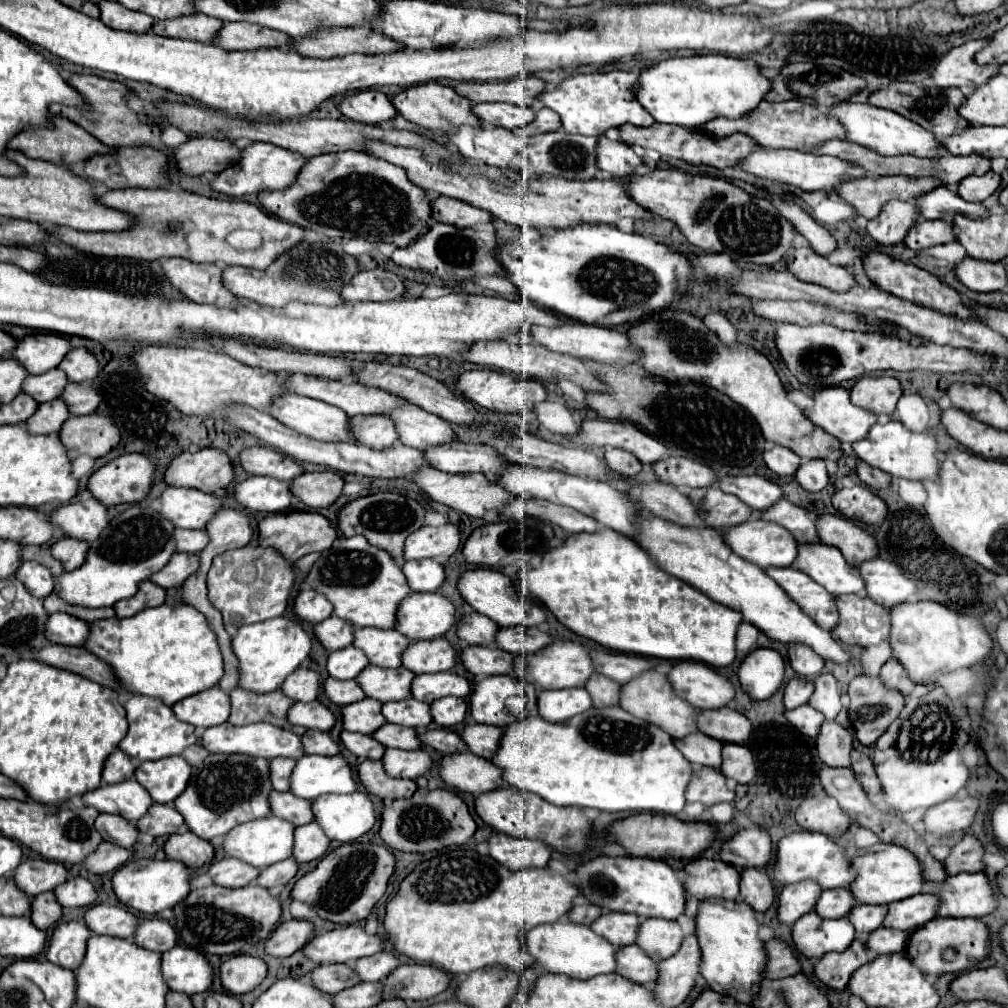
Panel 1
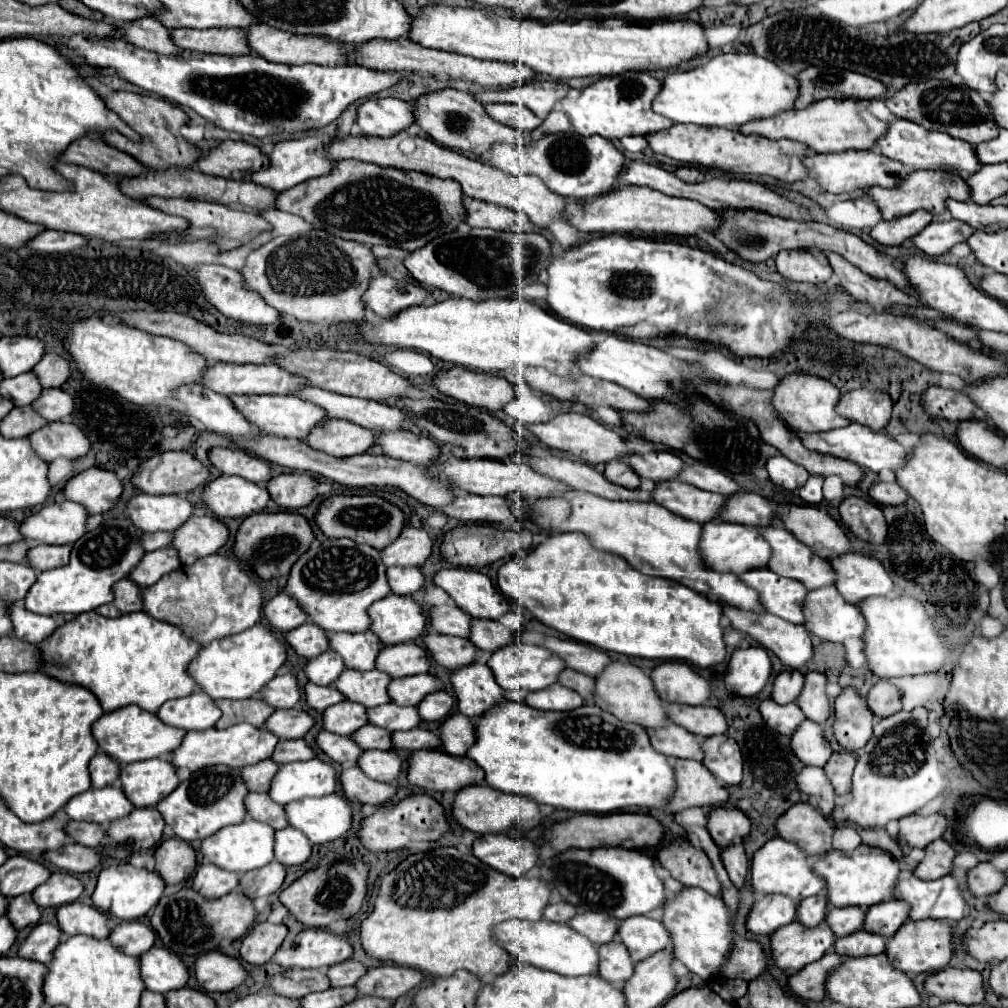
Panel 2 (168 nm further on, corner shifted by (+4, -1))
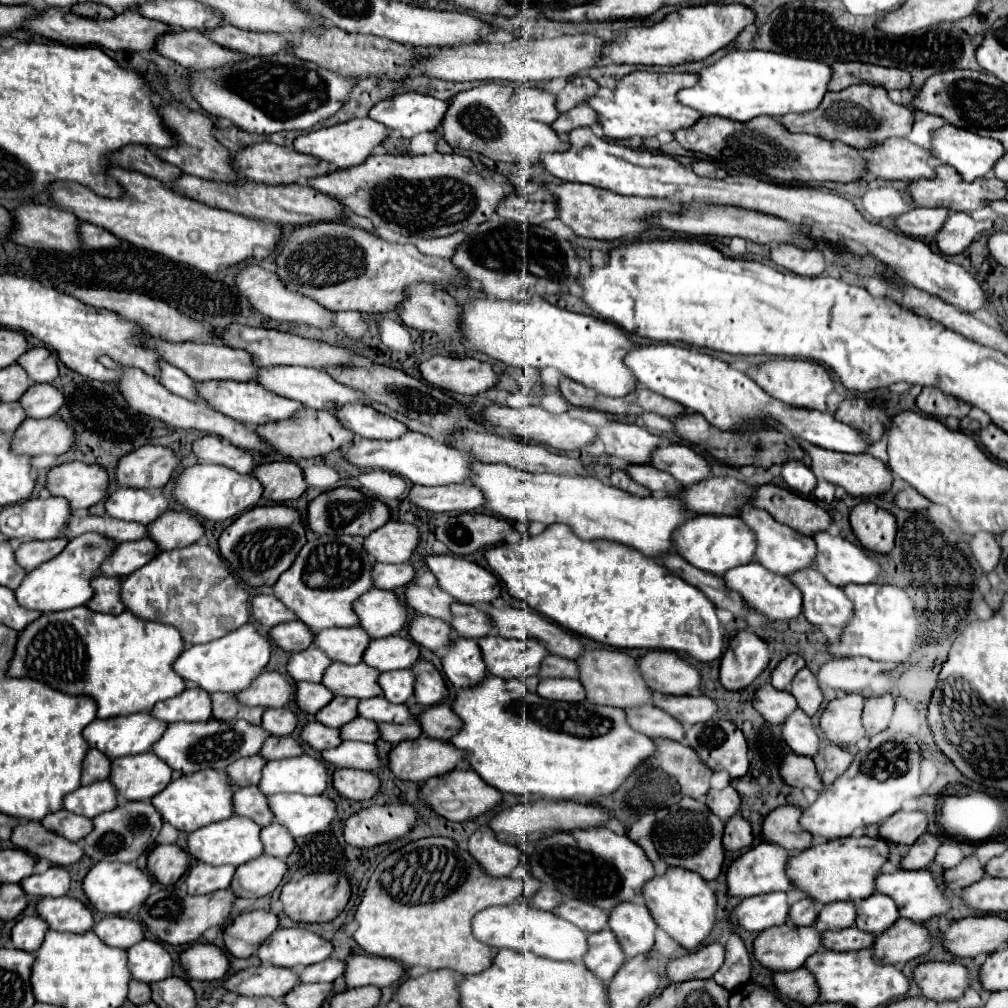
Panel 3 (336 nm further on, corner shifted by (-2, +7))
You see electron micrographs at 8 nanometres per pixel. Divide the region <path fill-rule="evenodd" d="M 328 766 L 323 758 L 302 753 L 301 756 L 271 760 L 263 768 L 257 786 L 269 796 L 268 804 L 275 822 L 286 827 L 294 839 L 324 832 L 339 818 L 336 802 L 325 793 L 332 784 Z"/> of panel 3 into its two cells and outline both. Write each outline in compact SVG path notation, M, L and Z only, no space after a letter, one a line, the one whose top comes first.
M301 756L271 760L263 768L258 788L266 796L279 793L304 795L325 794L331 785L331 774L321 757Z
M279 793L269 796L275 822L282 824L294 839L324 832L338 817L336 802L325 794Z

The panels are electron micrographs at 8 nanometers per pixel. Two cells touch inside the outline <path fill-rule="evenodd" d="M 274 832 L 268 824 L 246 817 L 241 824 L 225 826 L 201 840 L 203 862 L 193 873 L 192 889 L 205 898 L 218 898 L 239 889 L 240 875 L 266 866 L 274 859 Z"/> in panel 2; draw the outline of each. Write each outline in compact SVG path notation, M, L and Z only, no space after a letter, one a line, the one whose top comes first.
M246 817L241 824L225 826L212 836L207 836L201 840L200 852L203 862L214 864L221 870L227 872L237 872L239 875L266 866L274 859L274 832L268 824L263 824L257 820Z
M202 862L193 873L192 889L205 898L218 898L239 889L240 875Z

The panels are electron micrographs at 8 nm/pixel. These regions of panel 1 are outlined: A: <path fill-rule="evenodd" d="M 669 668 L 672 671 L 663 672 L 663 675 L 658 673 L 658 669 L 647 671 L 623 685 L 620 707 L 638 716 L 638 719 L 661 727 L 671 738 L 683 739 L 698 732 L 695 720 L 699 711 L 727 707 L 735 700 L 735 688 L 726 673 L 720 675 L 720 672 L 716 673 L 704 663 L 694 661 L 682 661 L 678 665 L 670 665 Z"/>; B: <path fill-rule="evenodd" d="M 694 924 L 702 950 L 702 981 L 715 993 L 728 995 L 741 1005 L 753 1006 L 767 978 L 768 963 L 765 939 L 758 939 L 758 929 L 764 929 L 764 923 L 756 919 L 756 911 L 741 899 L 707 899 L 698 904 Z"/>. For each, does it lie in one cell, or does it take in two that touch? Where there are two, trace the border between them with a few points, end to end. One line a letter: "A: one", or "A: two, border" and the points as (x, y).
A: two, border (666, 673), (673, 690), (699, 710)
B: one

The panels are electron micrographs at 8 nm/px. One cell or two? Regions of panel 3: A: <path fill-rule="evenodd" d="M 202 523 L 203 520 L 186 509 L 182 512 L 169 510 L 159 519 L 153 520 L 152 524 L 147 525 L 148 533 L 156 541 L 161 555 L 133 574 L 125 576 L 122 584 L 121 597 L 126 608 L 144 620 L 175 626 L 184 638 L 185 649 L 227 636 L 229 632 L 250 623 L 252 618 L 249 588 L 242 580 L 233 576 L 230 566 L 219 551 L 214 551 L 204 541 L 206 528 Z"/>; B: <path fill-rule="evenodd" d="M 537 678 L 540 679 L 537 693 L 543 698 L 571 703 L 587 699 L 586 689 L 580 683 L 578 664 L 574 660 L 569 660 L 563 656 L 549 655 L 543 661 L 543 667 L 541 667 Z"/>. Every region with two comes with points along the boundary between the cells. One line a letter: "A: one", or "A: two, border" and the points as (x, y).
A: two, border (203, 541), (192, 543), (185, 547), (175, 547), (161, 551)
B: two, border (540, 679), (544, 676), (578, 679)

